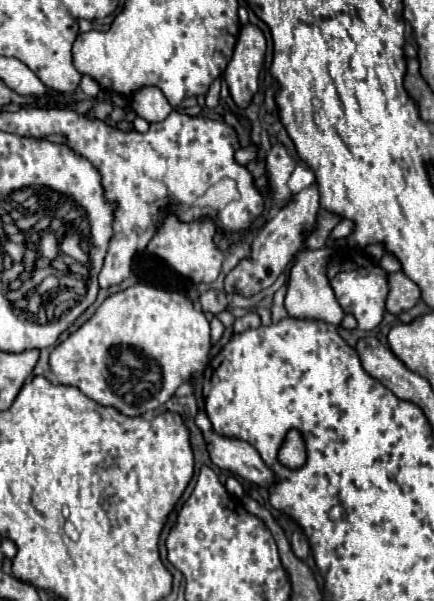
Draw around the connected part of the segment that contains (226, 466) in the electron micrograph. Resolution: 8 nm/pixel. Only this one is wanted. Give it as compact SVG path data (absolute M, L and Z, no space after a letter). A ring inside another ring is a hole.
M204 410L196 414L196 426L202 430L210 460L222 470L230 470L232 474L242 476L244 480L250 480L254 484L272 484L274 474L272 470L262 462L256 448L244 440L220 436L214 432L212 422Z

